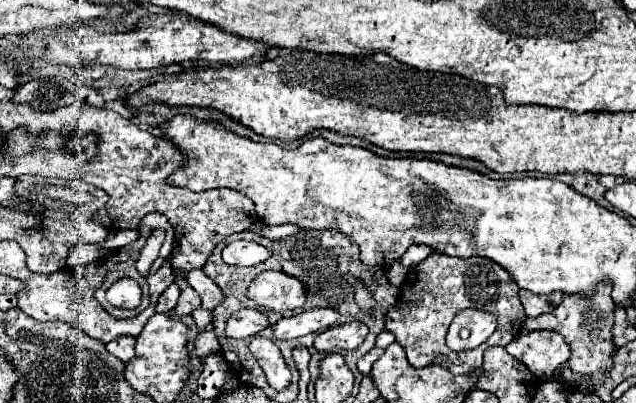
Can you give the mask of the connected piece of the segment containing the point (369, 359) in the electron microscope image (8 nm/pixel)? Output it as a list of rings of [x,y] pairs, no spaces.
[[[374,346],[366,356],[362,356],[360,360],[358,360],[357,367],[359,371],[364,375],[369,375],[374,362],[376,362],[376,358],[382,354],[384,350],[382,348],[378,348],[378,346]]]

